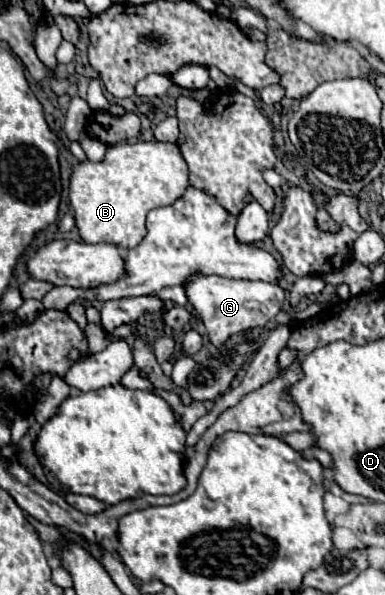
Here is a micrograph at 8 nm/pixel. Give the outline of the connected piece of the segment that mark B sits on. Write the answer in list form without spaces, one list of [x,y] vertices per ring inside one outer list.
[[[123,142],[109,146],[103,162],[87,160],[73,168],[69,202],[85,242],[111,242],[121,248],[135,248],[147,234],[147,212],[173,204],[185,194],[187,186],[187,162],[176,143]]]

